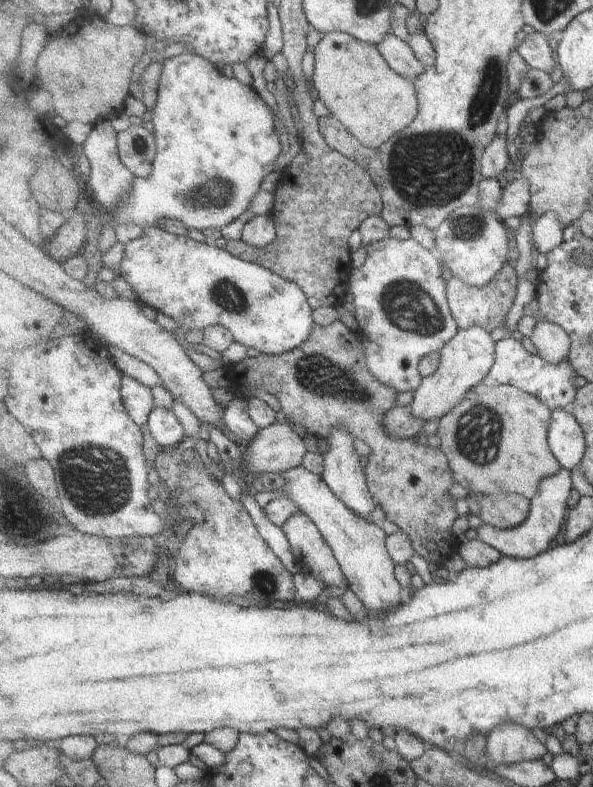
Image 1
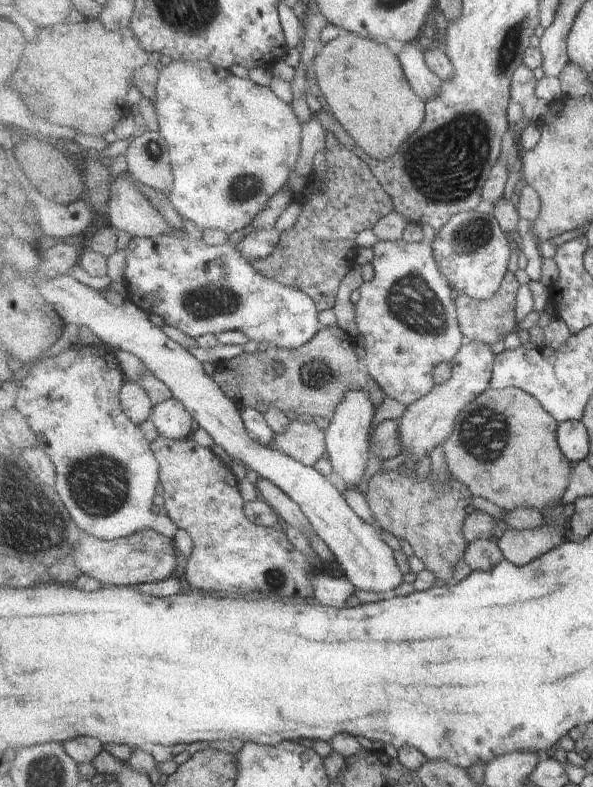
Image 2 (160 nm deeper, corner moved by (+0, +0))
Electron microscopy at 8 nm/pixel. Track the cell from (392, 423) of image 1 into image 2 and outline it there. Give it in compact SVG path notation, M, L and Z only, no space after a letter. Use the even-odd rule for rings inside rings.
M386 420L378 423L369 440L371 456L377 456L381 461L399 456L402 452L399 437L399 421Z

